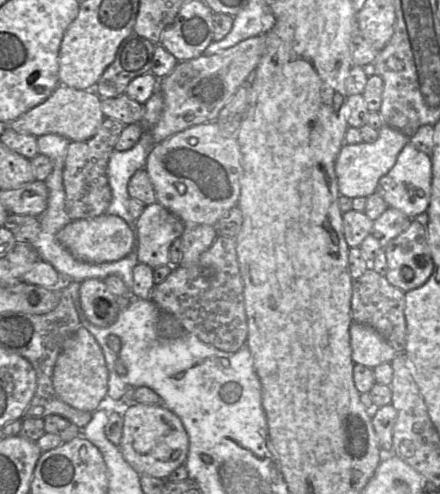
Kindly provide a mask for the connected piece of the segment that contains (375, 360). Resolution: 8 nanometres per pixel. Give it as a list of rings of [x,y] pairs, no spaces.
[[[352,322],[349,329],[352,360],[369,368],[390,363],[396,350],[373,327]]]

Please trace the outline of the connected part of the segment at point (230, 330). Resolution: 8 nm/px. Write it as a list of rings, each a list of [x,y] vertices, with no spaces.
[[[217,236],[190,267],[175,266],[151,291],[150,300],[161,311],[175,316],[185,332],[224,352],[237,352],[247,340],[247,318],[243,299],[235,239]]]

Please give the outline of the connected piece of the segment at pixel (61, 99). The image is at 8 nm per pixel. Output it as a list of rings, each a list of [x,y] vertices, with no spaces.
[[[58,85],[46,100],[7,124],[6,127],[18,133],[36,137],[58,134],[70,141],[84,141],[97,132],[104,118],[101,98],[94,90],[79,90]]]

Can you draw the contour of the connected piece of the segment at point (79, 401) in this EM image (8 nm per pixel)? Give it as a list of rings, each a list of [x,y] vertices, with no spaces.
[[[83,326],[64,343],[52,375],[53,388],[69,406],[93,413],[107,403],[108,370],[103,352],[95,338]]]

